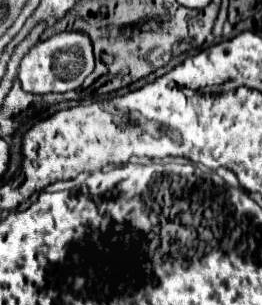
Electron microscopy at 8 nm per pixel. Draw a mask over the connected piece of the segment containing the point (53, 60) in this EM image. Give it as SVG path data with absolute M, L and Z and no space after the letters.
M72 31L36 43L22 59L18 79L26 93L36 93L36 95L64 93L64 91L78 89L82 81L92 73L92 69L94 69L94 53L92 53L90 39L84 33Z

